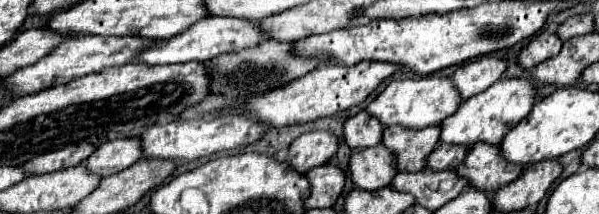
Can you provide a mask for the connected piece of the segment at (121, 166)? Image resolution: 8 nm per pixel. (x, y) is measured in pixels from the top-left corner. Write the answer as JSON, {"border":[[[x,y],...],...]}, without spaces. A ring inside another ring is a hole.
{"border":[[[118,139],[100,145],[86,161],[82,161],[82,165],[98,177],[108,177],[134,165],[140,157],[142,151],[136,139]]]}

